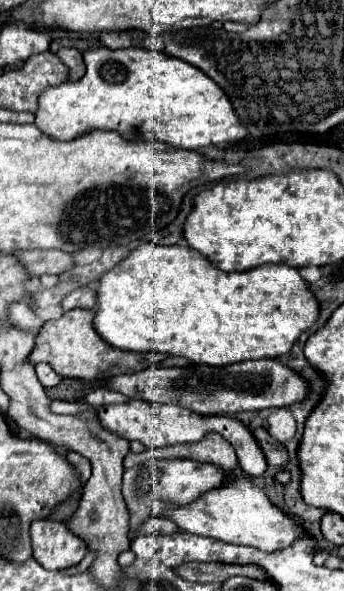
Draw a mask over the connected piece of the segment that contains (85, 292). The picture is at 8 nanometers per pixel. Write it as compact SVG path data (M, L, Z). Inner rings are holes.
M90 286L76 288L62 302L64 310L72 310L72 308L94 308L94 306L96 306L96 288L90 288Z

